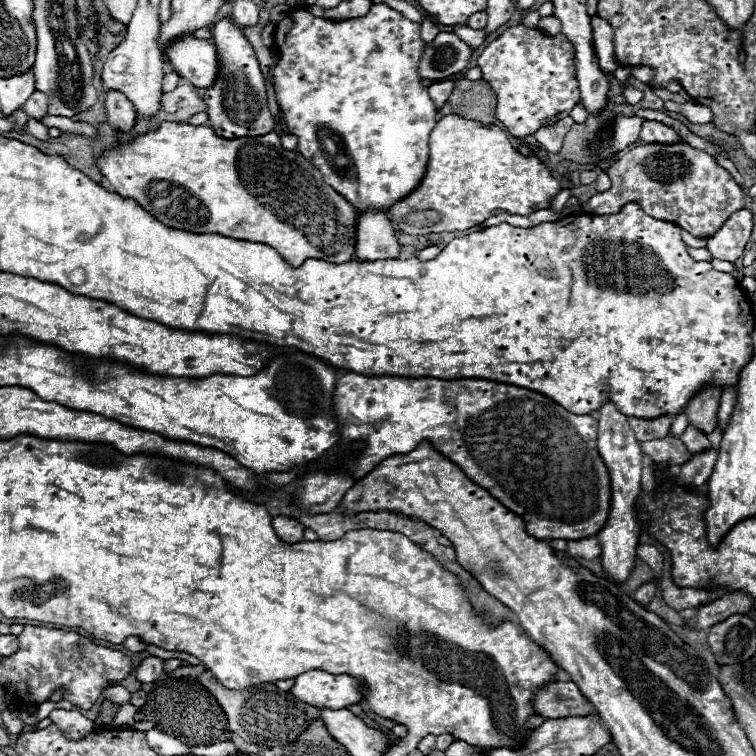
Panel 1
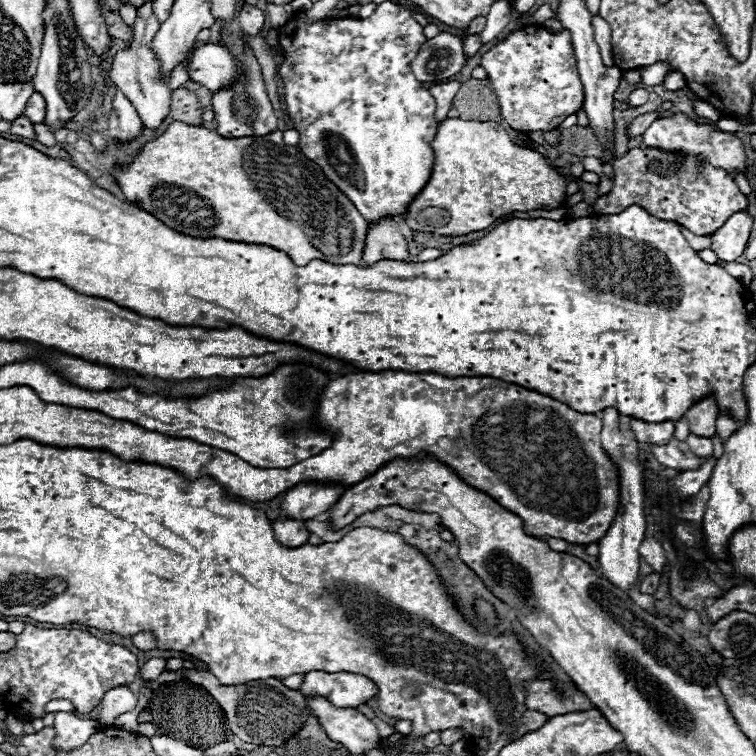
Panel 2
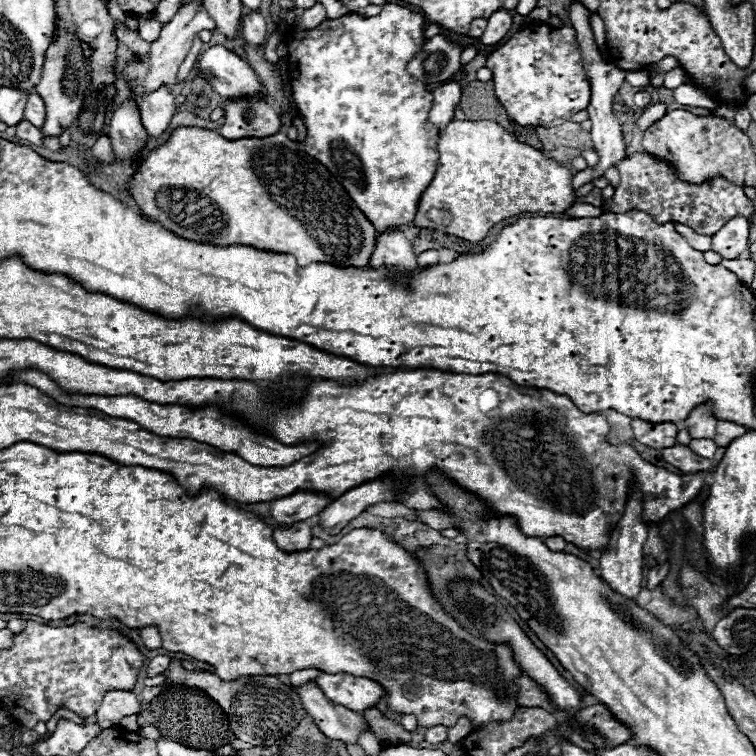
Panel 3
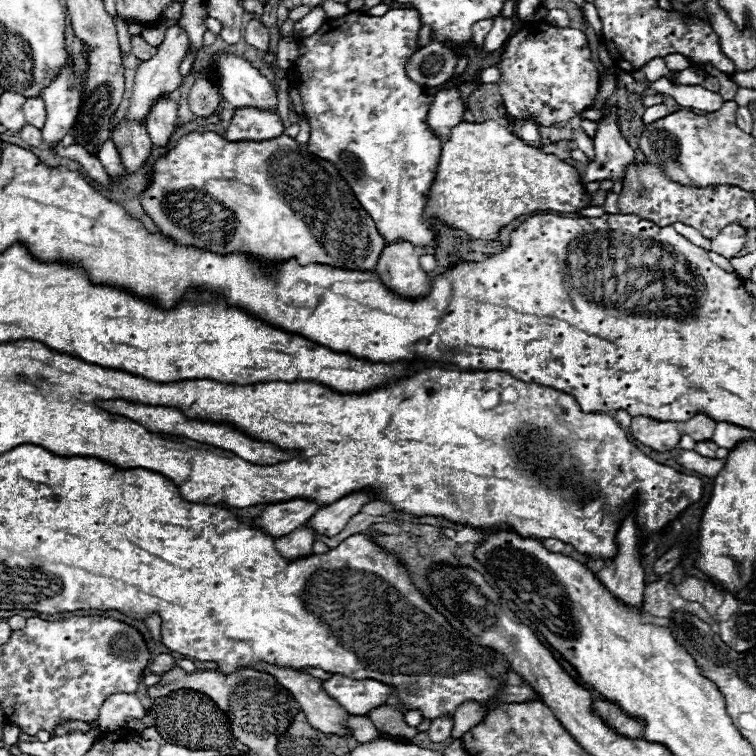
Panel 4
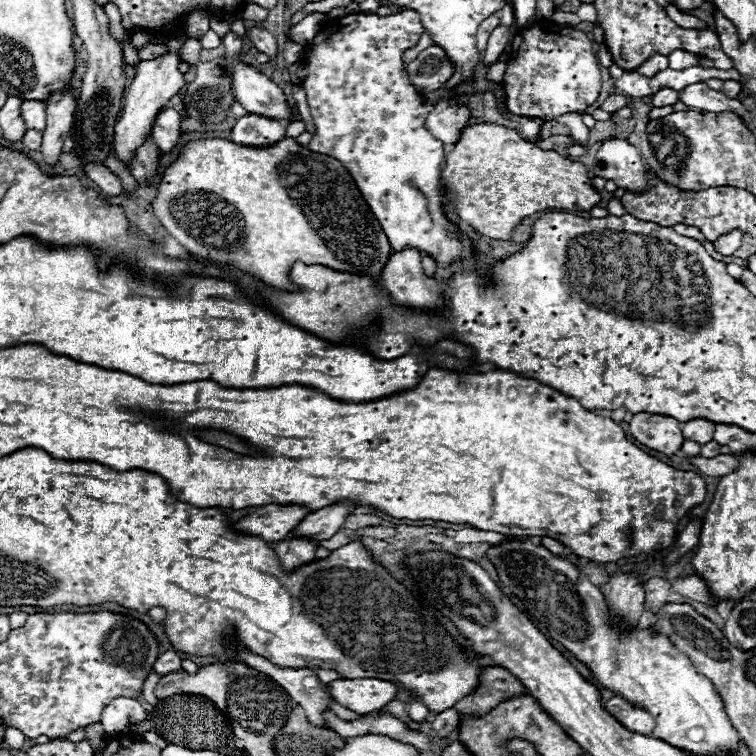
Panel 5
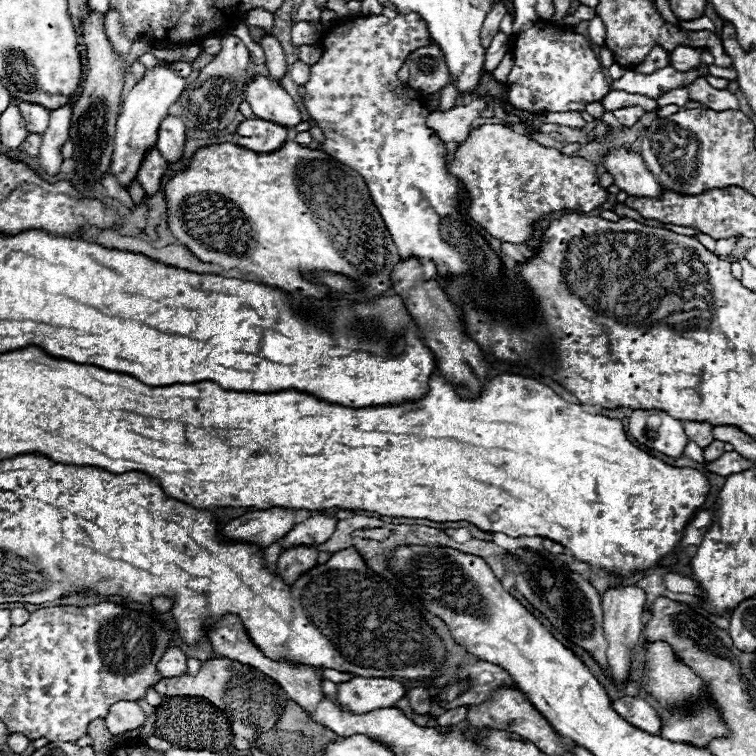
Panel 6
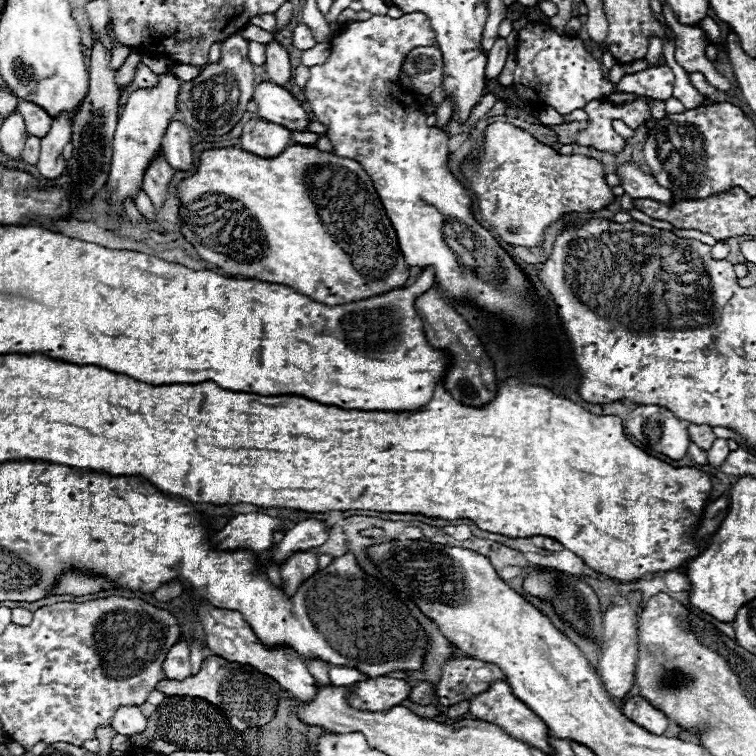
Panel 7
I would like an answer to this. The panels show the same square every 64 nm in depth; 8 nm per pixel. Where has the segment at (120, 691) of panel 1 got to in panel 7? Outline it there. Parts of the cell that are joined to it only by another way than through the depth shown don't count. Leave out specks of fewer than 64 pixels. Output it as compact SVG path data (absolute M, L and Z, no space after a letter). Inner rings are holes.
M120 706L114 712L110 728L118 734L124 734L124 736L140 734L146 730L146 716L140 712L138 706Z

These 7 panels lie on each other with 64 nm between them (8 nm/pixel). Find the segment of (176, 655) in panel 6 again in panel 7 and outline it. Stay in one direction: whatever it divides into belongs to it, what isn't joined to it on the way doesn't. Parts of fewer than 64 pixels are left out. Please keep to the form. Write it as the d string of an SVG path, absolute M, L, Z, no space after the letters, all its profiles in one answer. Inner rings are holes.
M178 642L170 648L162 668L164 668L164 674L166 678L170 680L184 680L190 676L190 648L184 644L184 642Z

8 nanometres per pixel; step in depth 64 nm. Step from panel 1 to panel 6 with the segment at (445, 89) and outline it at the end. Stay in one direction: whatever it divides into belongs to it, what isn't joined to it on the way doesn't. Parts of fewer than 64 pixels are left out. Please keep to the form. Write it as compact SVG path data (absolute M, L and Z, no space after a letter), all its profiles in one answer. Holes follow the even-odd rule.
M472 100L468 106L460 106L456 104L454 108L442 112L430 112L430 116L426 118L426 125L436 132L436 136L440 136L440 140L444 140L444 144L450 142L462 142L468 136L468 128L472 124L474 118L478 118L480 110L484 110L488 104L484 100Z

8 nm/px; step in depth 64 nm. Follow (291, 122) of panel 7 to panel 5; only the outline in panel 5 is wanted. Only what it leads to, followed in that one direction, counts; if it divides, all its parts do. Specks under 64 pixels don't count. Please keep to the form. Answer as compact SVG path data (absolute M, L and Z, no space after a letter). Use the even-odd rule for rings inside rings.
M246 62L232 66L232 96L248 112L276 120L290 118L284 92L268 76Z

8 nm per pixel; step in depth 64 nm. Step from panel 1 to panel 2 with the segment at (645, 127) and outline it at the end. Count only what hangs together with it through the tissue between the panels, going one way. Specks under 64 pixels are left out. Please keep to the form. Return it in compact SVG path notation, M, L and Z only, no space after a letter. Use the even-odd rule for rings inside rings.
M674 114L674 116L668 116L668 118L654 120L646 128L646 132L642 134L642 142L644 142L644 146L662 148L662 150L668 150L668 152L684 150L688 154L702 154L712 166L724 168L728 174L732 174L734 170L744 170L744 160L746 160L744 144L736 136L726 134L726 132L722 132L718 128L712 128L712 126L698 126L686 114Z

